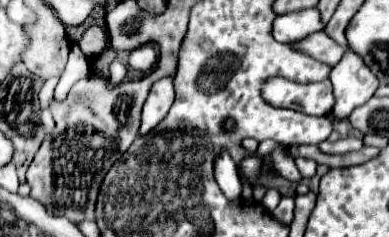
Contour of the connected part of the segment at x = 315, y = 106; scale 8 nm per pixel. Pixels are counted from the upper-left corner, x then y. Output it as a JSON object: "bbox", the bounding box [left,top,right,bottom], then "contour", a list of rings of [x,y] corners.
{"bbox":[264,77,334,115],"contour":[[[274,77],[264,85],[264,97],[270,105],[290,107],[306,115],[328,115],[334,105],[330,81],[300,85],[288,79]]]}

